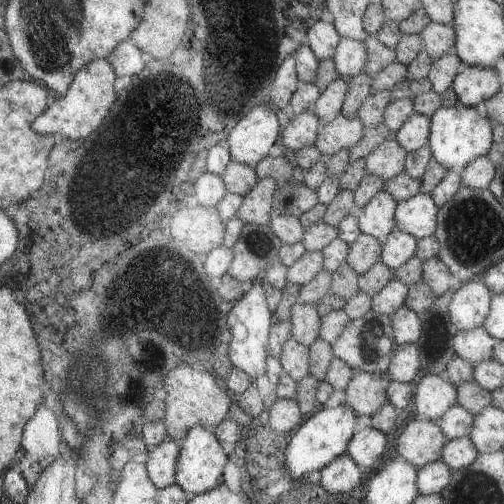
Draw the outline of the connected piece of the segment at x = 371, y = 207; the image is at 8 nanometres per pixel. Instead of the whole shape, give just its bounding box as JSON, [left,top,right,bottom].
[356,189,397,243]

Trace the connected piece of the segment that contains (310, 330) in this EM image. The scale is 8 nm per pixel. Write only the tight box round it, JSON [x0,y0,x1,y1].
[290,303,320,347]

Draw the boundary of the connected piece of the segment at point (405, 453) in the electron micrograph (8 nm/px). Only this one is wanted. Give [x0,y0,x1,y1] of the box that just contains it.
[395,419,446,470]

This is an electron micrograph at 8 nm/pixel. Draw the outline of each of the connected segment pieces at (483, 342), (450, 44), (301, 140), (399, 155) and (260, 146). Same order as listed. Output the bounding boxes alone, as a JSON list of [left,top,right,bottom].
[[451,325,499,365],[418,21,455,60],[278,111,320,151],[364,139,405,181],[227,106,279,166]]

